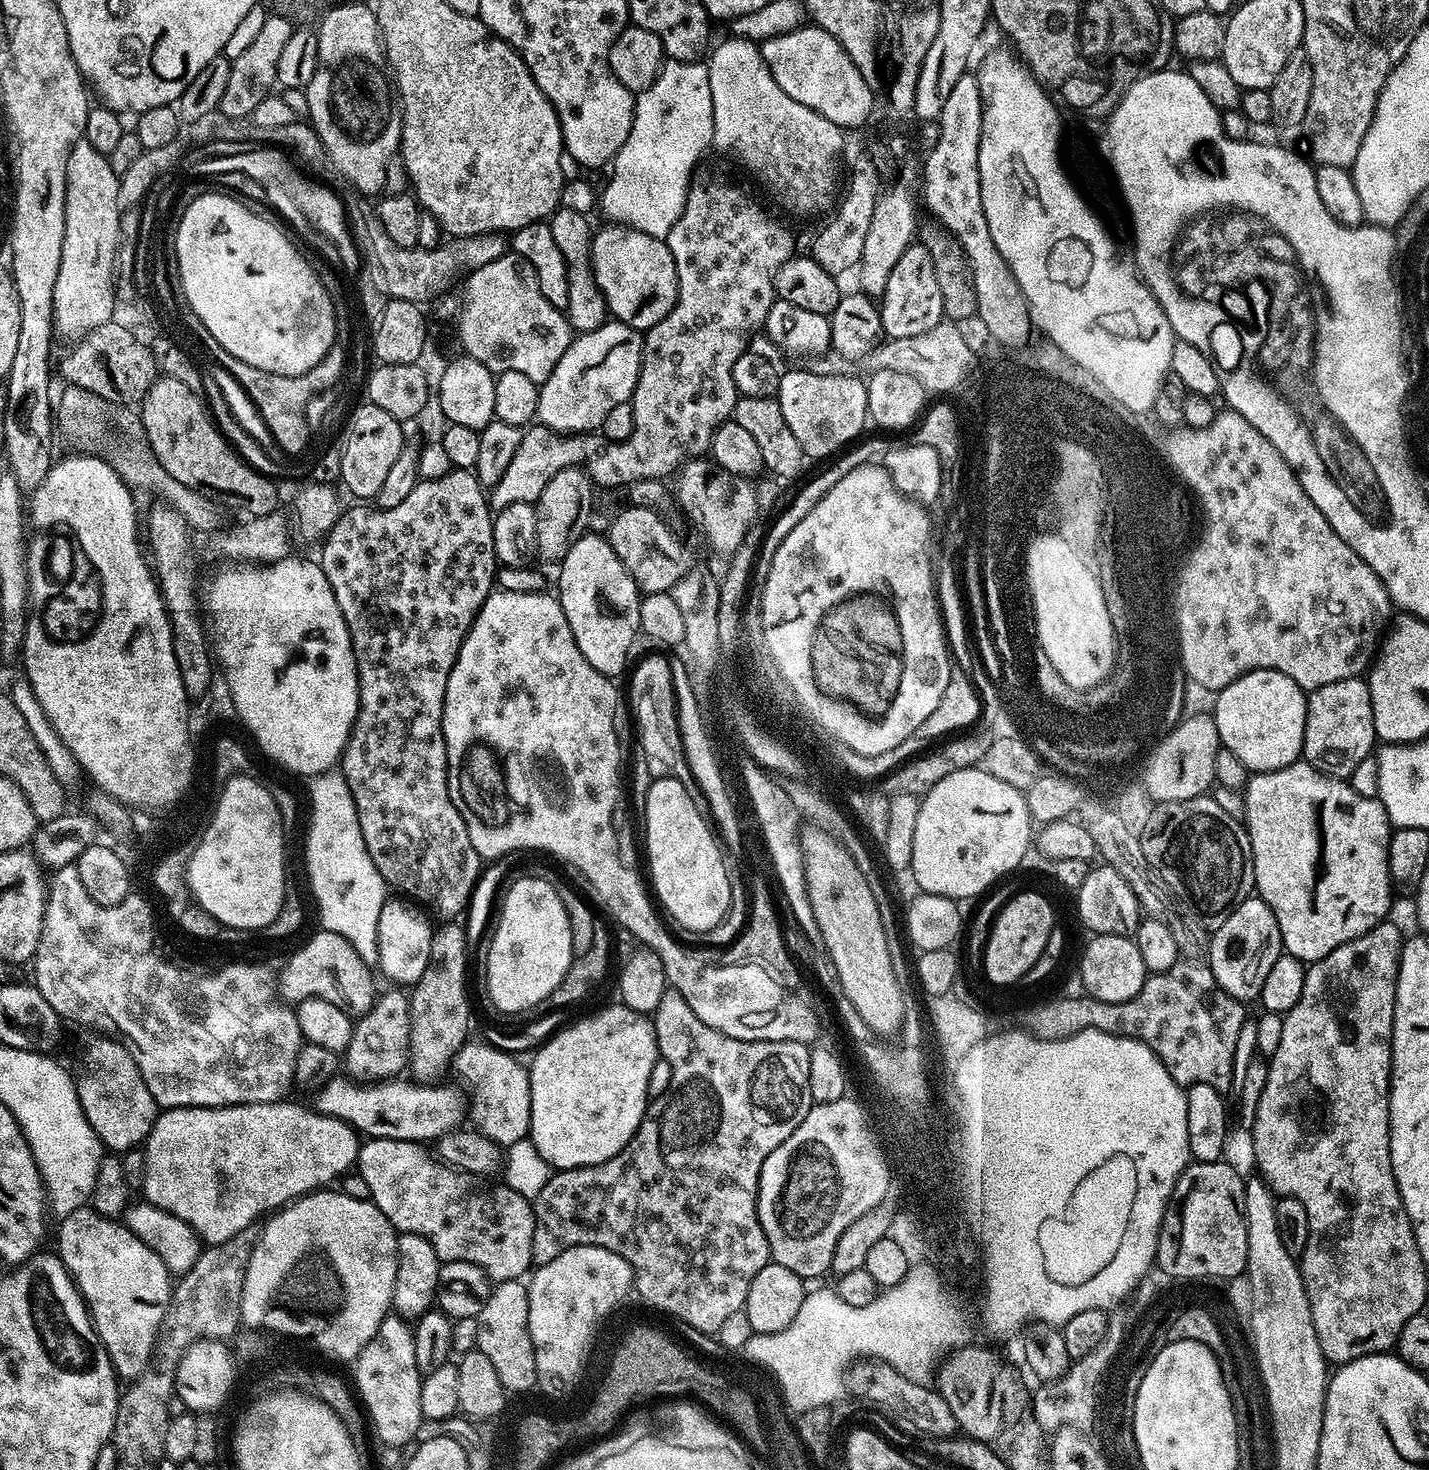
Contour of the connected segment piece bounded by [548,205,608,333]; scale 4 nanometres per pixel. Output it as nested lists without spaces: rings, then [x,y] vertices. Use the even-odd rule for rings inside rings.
[[[561,205],[552,213],[549,224],[554,242],[558,250],[566,260],[567,281],[569,283],[569,301],[566,306],[568,323],[577,333],[593,332],[606,322],[608,311],[605,306],[604,296],[596,285],[592,274],[592,237],[594,228],[591,228],[591,220],[587,213],[572,210]]]

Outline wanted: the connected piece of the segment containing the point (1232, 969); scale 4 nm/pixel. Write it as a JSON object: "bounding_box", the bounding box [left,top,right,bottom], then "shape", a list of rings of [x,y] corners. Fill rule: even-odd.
{"bounding_box":[1206,894,1281,1002],"shape":[[[1256,894],[1248,896],[1246,902],[1242,902],[1242,906],[1238,906],[1238,910],[1234,910],[1234,914],[1230,914],[1226,922],[1222,922],[1222,926],[1215,928],[1206,944],[1206,963],[1210,966],[1218,986],[1222,986],[1226,994],[1241,1002],[1255,1001],[1259,997],[1262,982],[1266,982],[1266,974],[1270,974],[1274,962],[1278,962],[1281,955],[1278,918],[1274,918],[1274,910],[1270,910],[1270,906],[1266,906],[1266,902]]]}

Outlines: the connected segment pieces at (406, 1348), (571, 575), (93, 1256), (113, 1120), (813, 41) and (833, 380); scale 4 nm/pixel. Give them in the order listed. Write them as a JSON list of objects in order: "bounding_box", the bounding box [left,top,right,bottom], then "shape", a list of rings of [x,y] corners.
[{"bounding_box":[354,1314,424,1449],"shape":[[[389,1314],[382,1326],[378,1326],[378,1334],[366,1342],[354,1361],[354,1392],[359,1403],[366,1409],[371,1431],[372,1428],[376,1431],[381,1445],[392,1444],[399,1449],[403,1449],[404,1444],[411,1445],[415,1441],[418,1426],[424,1420],[422,1373],[418,1358],[414,1356],[413,1329],[413,1325],[404,1316]]]},{"bounding_box":[558,535,640,678],"shape":[[[603,535],[578,537],[559,561],[558,567],[558,599],[566,614],[566,622],[570,622],[574,642],[578,642],[578,650],[586,654],[586,662],[590,662],[594,670],[606,677],[616,678],[624,667],[629,667],[628,651],[640,632],[640,589]]]},{"bounding_box":[55,1206,173,1381],"shape":[[[91,1206],[74,1210],[59,1223],[55,1251],[88,1307],[113,1371],[121,1381],[135,1381],[149,1371],[156,1338],[172,1298],[173,1273],[119,1219],[104,1216]]]},{"bounding_box":[74,1032,160,1154],"shape":[[[97,1032],[88,1035],[78,1050],[79,1060],[74,1067],[75,1092],[101,1145],[113,1153],[123,1154],[147,1141],[160,1107],[147,1089],[133,1056],[119,1040]]]},{"bounding_box":[760,26,873,130],"shape":[[[799,26],[790,33],[778,34],[760,44],[760,53],[774,74],[774,82],[802,106],[810,106],[842,130],[860,130],[872,116],[873,85],[862,78],[858,66],[850,62],[850,54],[826,30],[815,26]]]},{"bounding_box":[774,368,869,457],"shape":[[[800,368],[781,375],[774,399],[782,406],[782,418],[786,418],[794,438],[798,438],[805,457],[835,457],[855,441],[852,439],[863,430],[864,423],[869,423],[868,385],[853,374],[830,376]]]}]

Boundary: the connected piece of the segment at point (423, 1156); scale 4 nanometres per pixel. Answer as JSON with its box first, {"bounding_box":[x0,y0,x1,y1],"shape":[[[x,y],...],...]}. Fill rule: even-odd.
{"bounding_box":[358,1138,534,1282],"shape":[[[368,1138],[360,1145],[358,1171],[370,1186],[371,1201],[386,1214],[397,1233],[410,1232],[428,1240],[441,1262],[461,1260],[474,1262],[493,1282],[518,1280],[533,1267],[532,1242],[534,1236],[533,1201],[518,1194],[503,1182],[488,1184],[487,1179],[459,1171],[436,1159],[414,1140],[391,1140]]]}

